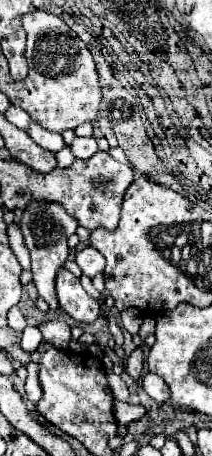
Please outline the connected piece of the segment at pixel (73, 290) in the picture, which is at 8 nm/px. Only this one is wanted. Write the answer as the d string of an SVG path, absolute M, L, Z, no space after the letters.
M61 267L57 273L57 301L63 313L73 317L79 323L93 323L101 315L99 303L87 295L81 287L79 277L75 277L69 269Z

